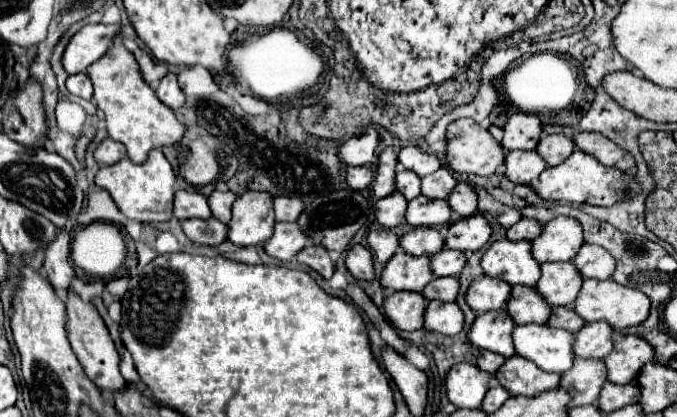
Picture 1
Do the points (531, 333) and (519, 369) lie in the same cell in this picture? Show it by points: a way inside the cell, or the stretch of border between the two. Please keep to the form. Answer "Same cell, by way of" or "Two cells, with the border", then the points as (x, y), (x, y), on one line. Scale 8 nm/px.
Two cells, with the border (515, 355), (530, 360), (530, 362), (536, 364), (544, 372), (561, 375)

